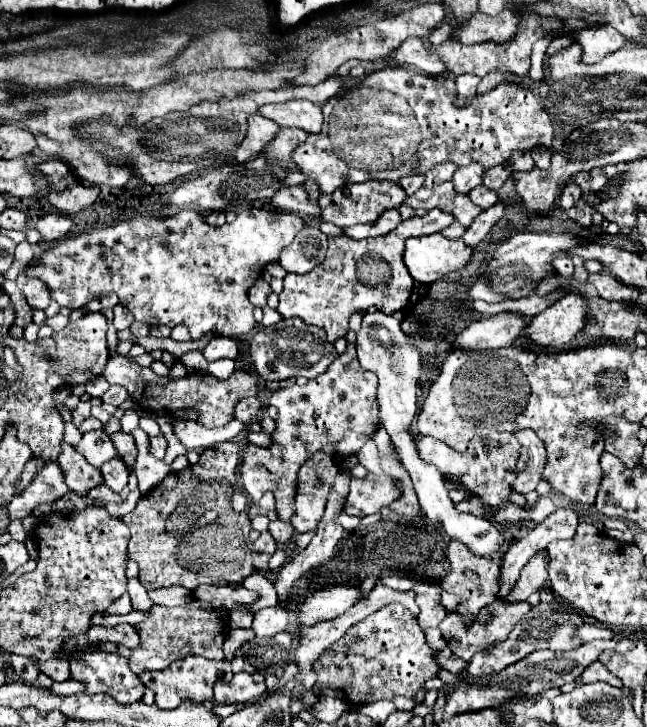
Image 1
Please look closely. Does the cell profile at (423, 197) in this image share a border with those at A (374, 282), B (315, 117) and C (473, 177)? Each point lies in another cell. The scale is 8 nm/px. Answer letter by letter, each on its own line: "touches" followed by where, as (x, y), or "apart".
A: touches (443, 211)
B: apart
C: touches (455, 188)

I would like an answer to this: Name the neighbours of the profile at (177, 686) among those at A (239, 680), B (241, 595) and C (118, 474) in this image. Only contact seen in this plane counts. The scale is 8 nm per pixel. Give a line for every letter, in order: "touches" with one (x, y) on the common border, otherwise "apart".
A: touches (218, 681)
B: apart
C: apart

